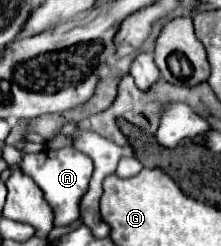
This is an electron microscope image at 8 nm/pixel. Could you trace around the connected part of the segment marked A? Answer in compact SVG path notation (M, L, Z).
M63 147L63 149L45 149L41 153L29 153L23 155L21 161L23 173L33 177L33 181L43 189L43 195L47 195L49 205L55 209L55 225L69 225L81 215L81 199L89 189L89 179L93 175L93 161L89 155L77 151L75 147Z

